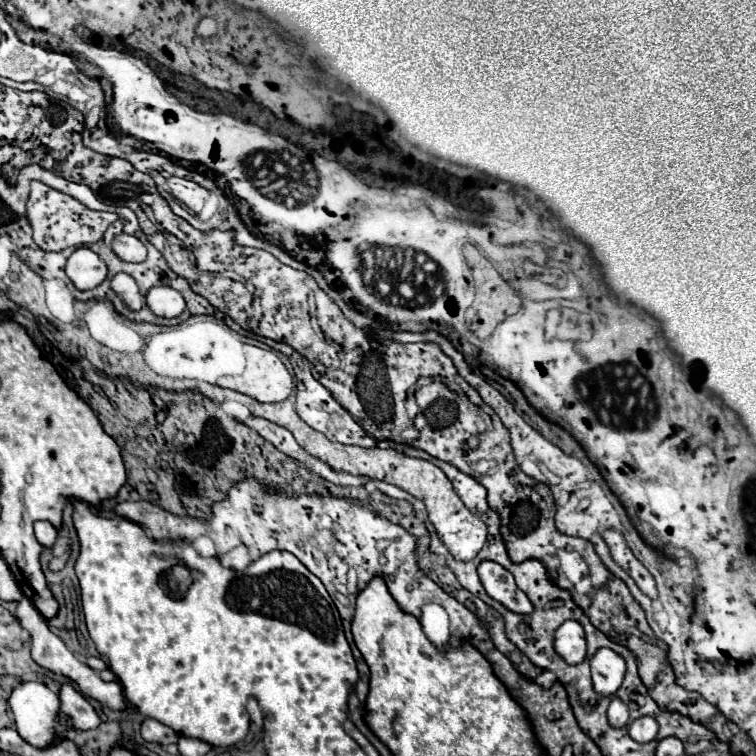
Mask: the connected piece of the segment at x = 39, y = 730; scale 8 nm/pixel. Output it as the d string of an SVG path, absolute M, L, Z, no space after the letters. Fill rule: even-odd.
M21 682L13 688L11 696L9 696L9 706L13 710L15 716L15 726L19 736L29 742L35 748L47 748L51 744L57 744L59 740L63 740L61 730L69 730L73 728L73 724L69 722L69 718L61 716L61 702L59 696L53 694L45 684L41 682Z

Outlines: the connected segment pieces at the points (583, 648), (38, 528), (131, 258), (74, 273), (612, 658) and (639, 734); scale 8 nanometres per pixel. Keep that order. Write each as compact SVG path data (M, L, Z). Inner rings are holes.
M577 620L563 622L555 632L555 650L569 662L579 664L587 656L587 642L583 626Z
M39 520L39 522L35 522L35 536L37 536L39 544L43 544L43 546L53 546L53 542L55 542L55 538L57 538L57 530L55 530L55 526L53 526L51 522Z
M119 234L115 236L111 246L113 246L113 252L125 262L143 262L147 258L147 248L137 236Z
M77 248L69 256L65 272L77 290L91 290L107 278L105 262L89 248Z
M601 648L591 658L593 688L599 694L615 694L625 678L625 658L611 648Z
M641 716L637 720L633 720L629 724L629 734L633 740L639 740L639 742L651 742L657 738L657 732L659 732L659 724L653 716Z

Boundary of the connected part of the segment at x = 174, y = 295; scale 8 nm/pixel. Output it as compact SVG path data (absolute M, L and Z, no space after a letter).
M157 286L151 288L145 296L147 306L163 318L175 318L185 310L185 300L179 292L175 292L175 288L171 286Z

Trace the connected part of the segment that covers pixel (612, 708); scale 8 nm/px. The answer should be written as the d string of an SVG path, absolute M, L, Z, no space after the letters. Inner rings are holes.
M613 698L611 704L609 704L609 710L607 710L607 716L611 720L611 726L615 728L623 728L629 724L629 708L627 704L621 700L621 698Z

